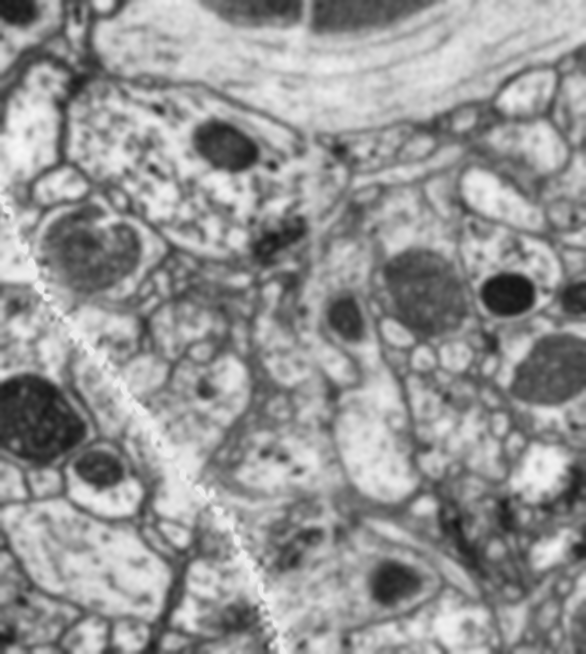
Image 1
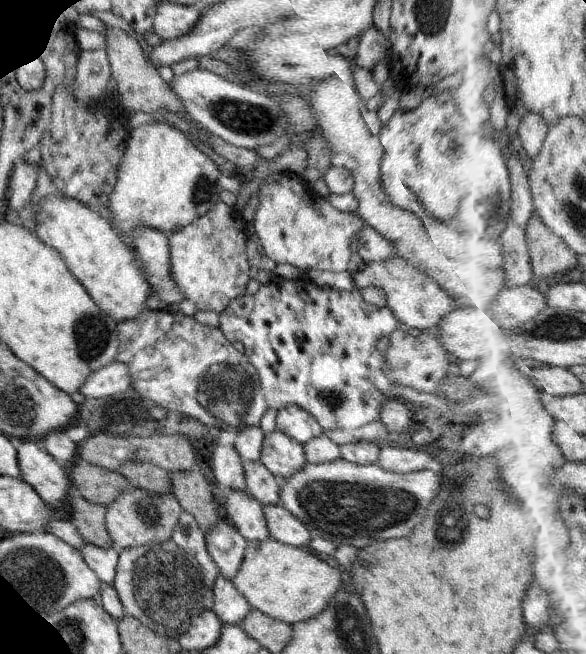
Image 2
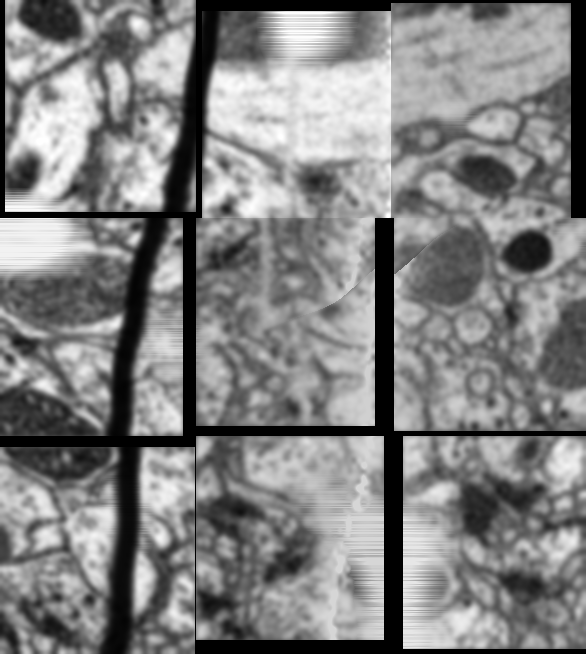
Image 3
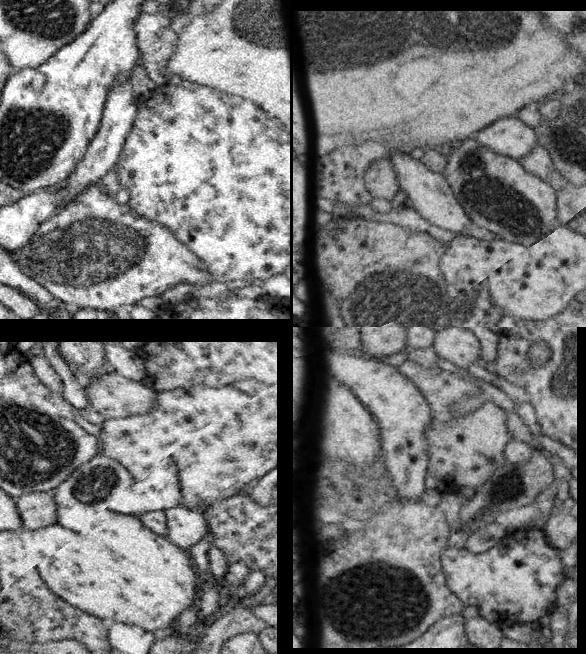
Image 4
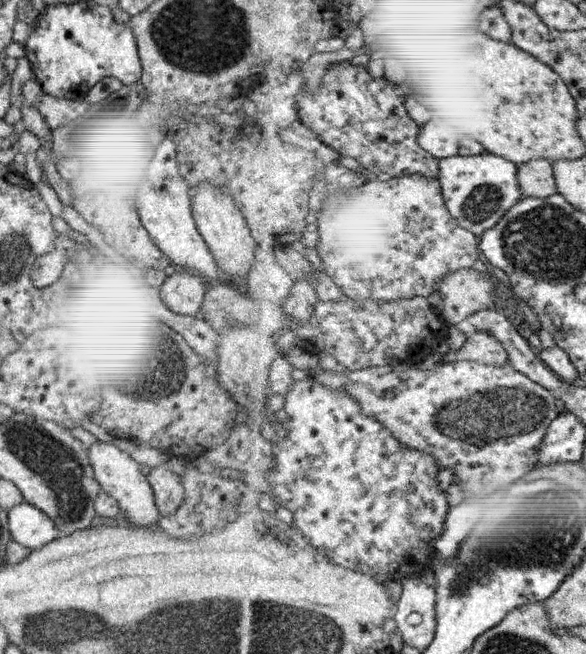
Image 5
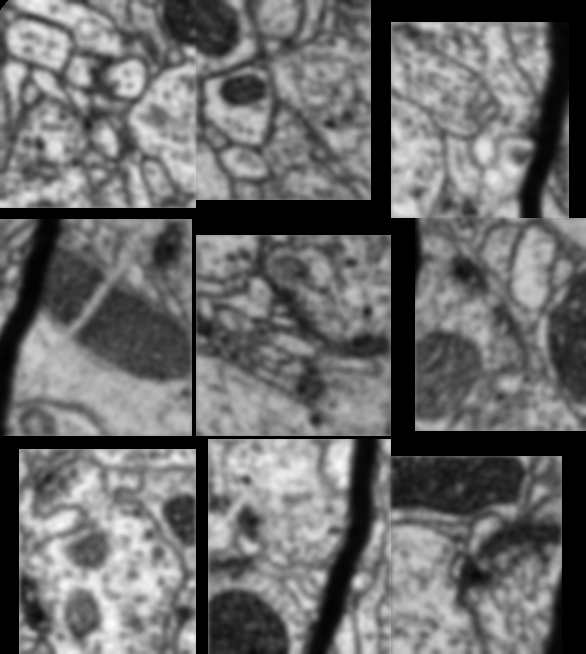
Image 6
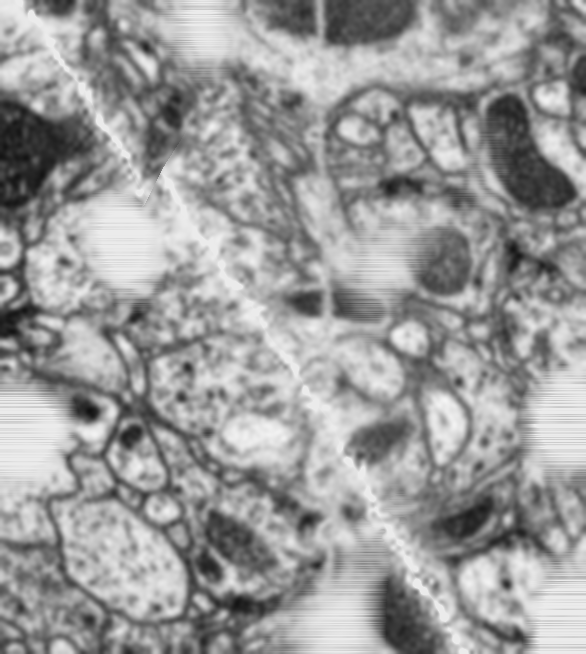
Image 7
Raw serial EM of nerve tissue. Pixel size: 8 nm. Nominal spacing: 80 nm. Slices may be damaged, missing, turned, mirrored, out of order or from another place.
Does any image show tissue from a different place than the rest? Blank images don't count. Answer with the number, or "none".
2

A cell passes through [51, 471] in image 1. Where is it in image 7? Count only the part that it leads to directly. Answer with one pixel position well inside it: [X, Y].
[95, 477]

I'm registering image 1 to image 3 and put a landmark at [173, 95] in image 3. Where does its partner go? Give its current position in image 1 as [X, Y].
[142, 70]

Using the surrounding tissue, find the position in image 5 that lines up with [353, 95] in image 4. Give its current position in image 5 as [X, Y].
[186, 576]

